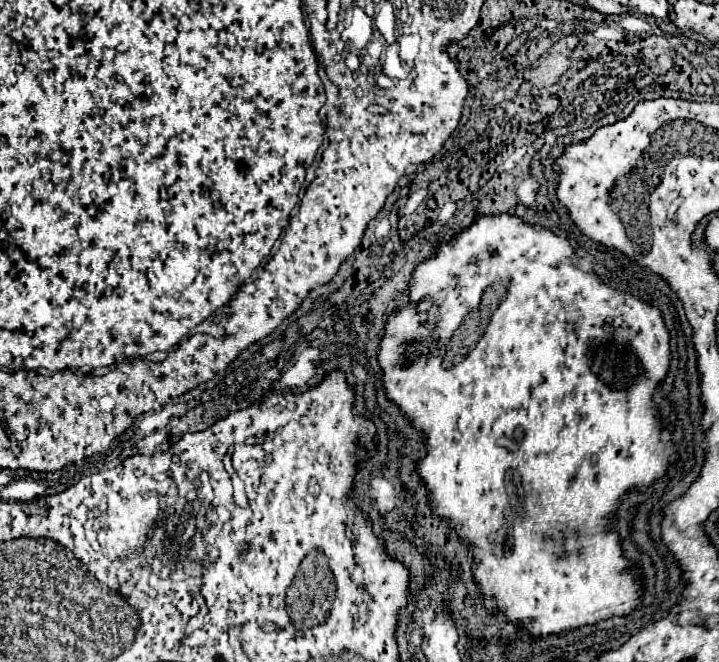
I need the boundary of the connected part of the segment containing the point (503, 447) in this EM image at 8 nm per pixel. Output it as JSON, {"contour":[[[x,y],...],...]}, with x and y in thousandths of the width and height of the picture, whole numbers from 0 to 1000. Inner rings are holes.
{"contour":[[[702,322],[702,325],[691,325],[691,328],[666,328],[652,346],[641,349],[630,364],[611,370],[608,379],[605,379],[605,385],[602,385],[599,391],[594,391],[594,394],[588,394],[586,400],[577,403],[574,421],[572,421],[572,427],[569,427],[566,446],[569,446],[569,455],[572,455],[572,458],[569,458],[563,467],[549,470],[549,473],[541,476],[538,503],[535,503],[535,509],[530,512],[527,551],[530,551],[530,557],[533,557],[533,579],[535,579],[535,588],[538,588],[538,600],[541,600],[549,612],[558,615],[558,621],[563,624],[563,630],[572,633],[574,642],[577,642],[580,648],[586,648],[586,651],[594,657],[594,678],[597,678],[597,684],[594,684],[594,690],[591,690],[588,696],[583,696],[583,702],[580,702],[580,718],[591,727],[591,733],[594,733],[594,739],[597,739],[599,763],[602,763],[605,775],[613,778],[613,781],[627,784],[627,790],[644,790],[644,802],[638,802],[638,805],[641,805],[641,811],[647,814],[647,820],[650,820],[650,823],[658,829],[658,835],[661,835],[661,847],[663,847],[661,875],[666,878],[666,887],[669,887],[669,893],[672,893],[672,899],[675,899],[672,911],[675,911],[675,917],[688,920],[688,923],[700,920],[700,926],[702,926],[702,932],[705,932],[705,938],[708,938],[708,944],[705,944],[700,962],[713,962],[713,959],[716,959],[716,956],[713,956],[713,953],[716,953],[716,944],[722,944],[722,941],[727,941],[727,944],[730,944],[739,956],[744,956],[744,959],[747,959],[747,956],[780,956],[780,953],[789,953],[789,950],[794,950],[794,947],[808,947],[808,944],[814,944],[814,941],[830,941],[833,935],[853,932],[853,929],[872,929],[875,923],[880,923],[880,920],[892,911],[894,875],[892,875],[889,866],[880,866],[878,856],[875,856],[878,850],[875,850],[869,841],[864,841],[864,826],[861,826],[858,808],[855,808],[855,802],[847,802],[847,796],[850,796],[850,790],[855,787],[855,772],[858,772],[858,766],[861,766],[861,751],[864,751],[872,739],[878,739],[878,736],[889,736],[889,739],[903,736],[911,724],[922,721],[928,702],[936,699],[939,690],[942,690],[939,675],[936,675],[936,669],[933,669],[933,654],[922,648],[919,633],[917,633],[917,627],[914,627],[914,621],[911,621],[911,615],[908,615],[908,603],[905,603],[905,600],[908,600],[908,591],[911,591],[914,582],[917,582],[917,576],[925,573],[925,563],[928,563],[928,554],[930,554],[930,503],[928,503],[928,494],[925,494],[925,488],[922,488],[922,479],[919,479],[917,467],[911,467],[911,464],[905,464],[905,461],[897,461],[894,455],[883,452],[883,449],[875,446],[875,443],[864,443],[864,440],[847,437],[839,424],[833,424],[833,418],[830,418],[828,412],[814,412],[814,409],[808,409],[808,406],[803,403],[803,388],[800,388],[800,382],[797,382],[797,376],[794,376],[794,370],[791,370],[789,361],[780,361],[780,358],[769,355],[769,352],[761,349],[761,346],[750,346],[750,343],[730,340],[722,328],[705,325],[705,322]],[[719,645],[727,648],[727,660],[725,660],[725,663],[716,663],[716,657],[713,657]],[[711,711],[719,711],[719,724],[722,724],[719,730],[725,733],[725,745],[727,745],[727,784],[725,784],[725,787],[719,784],[719,772],[711,775],[713,760],[716,760],[716,730],[708,730]],[[697,802],[702,805],[702,811],[700,811],[700,817],[702,817],[700,823],[702,823],[702,826],[688,826],[688,823],[691,823],[688,808],[694,805],[694,817],[697,817]]]}

